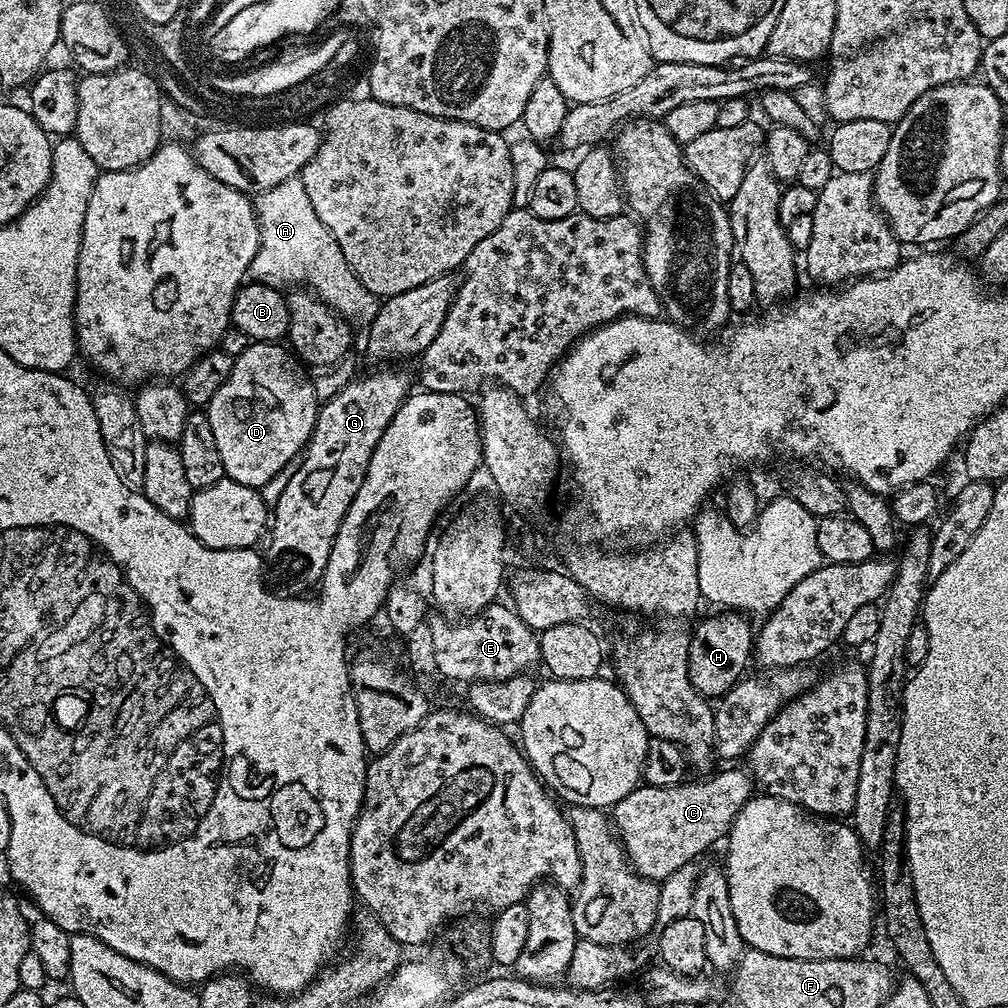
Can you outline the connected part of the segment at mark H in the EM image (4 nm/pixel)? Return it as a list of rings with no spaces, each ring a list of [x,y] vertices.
[[[724,610],[721,616],[708,616],[693,632],[688,641],[688,673],[699,696],[721,698],[748,671],[748,660],[754,656],[754,628],[747,624],[739,611]]]

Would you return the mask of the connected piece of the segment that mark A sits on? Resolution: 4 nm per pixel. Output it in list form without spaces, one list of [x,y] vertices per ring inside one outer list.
[[[293,178],[274,186],[270,190],[259,193],[255,197],[254,207],[256,210],[256,220],[260,223],[260,245],[254,254],[254,262],[250,262],[248,267],[248,276],[257,284],[265,284],[271,288],[281,290],[292,290],[297,286],[303,286],[311,290],[327,308],[332,309],[337,316],[349,321],[364,320],[371,321],[376,315],[378,307],[378,298],[350,270],[350,262],[338,250],[338,242],[334,242],[334,234],[322,226],[322,218],[314,214],[314,206],[310,206],[310,198],[302,186],[299,178]]]

